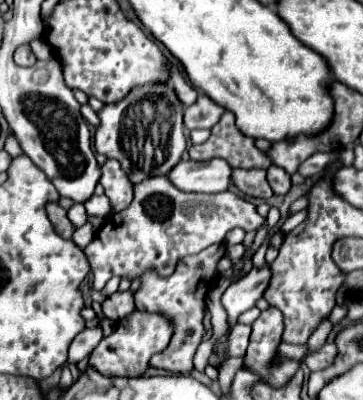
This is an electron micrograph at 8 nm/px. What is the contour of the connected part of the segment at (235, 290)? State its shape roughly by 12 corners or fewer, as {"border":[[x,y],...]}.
{"border":[[268,265],[252,269],[224,291],[228,325],[254,307],[268,281]]}

